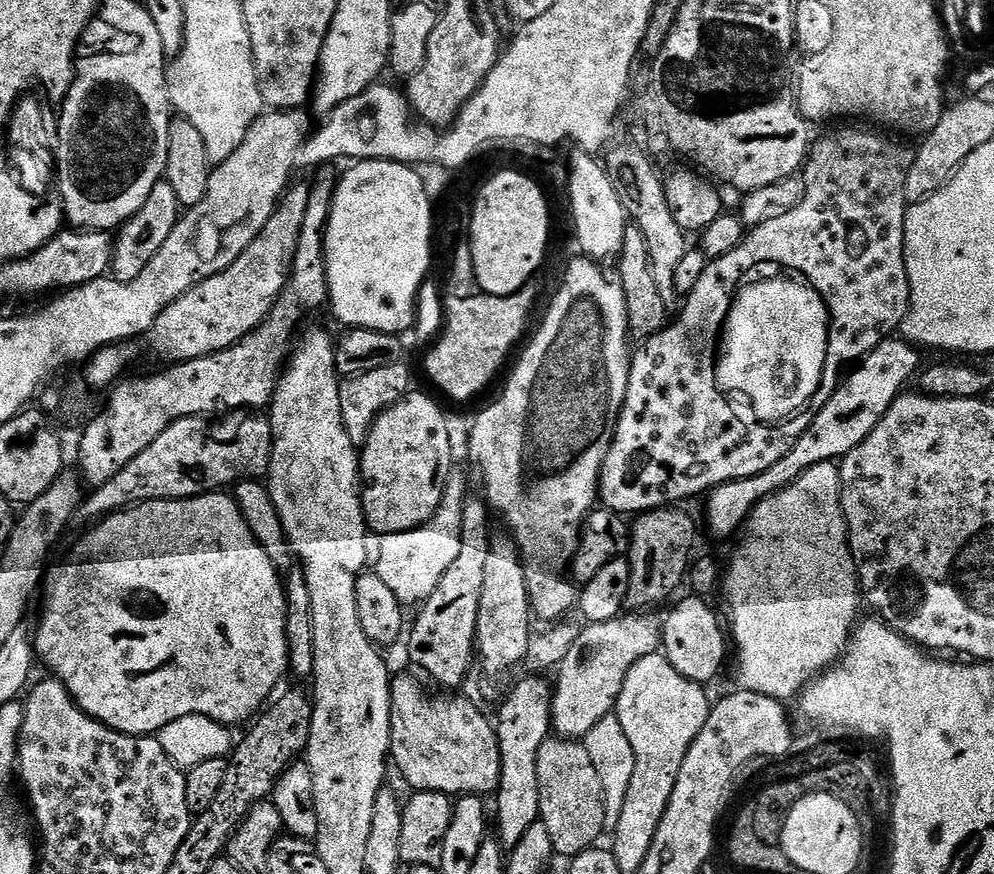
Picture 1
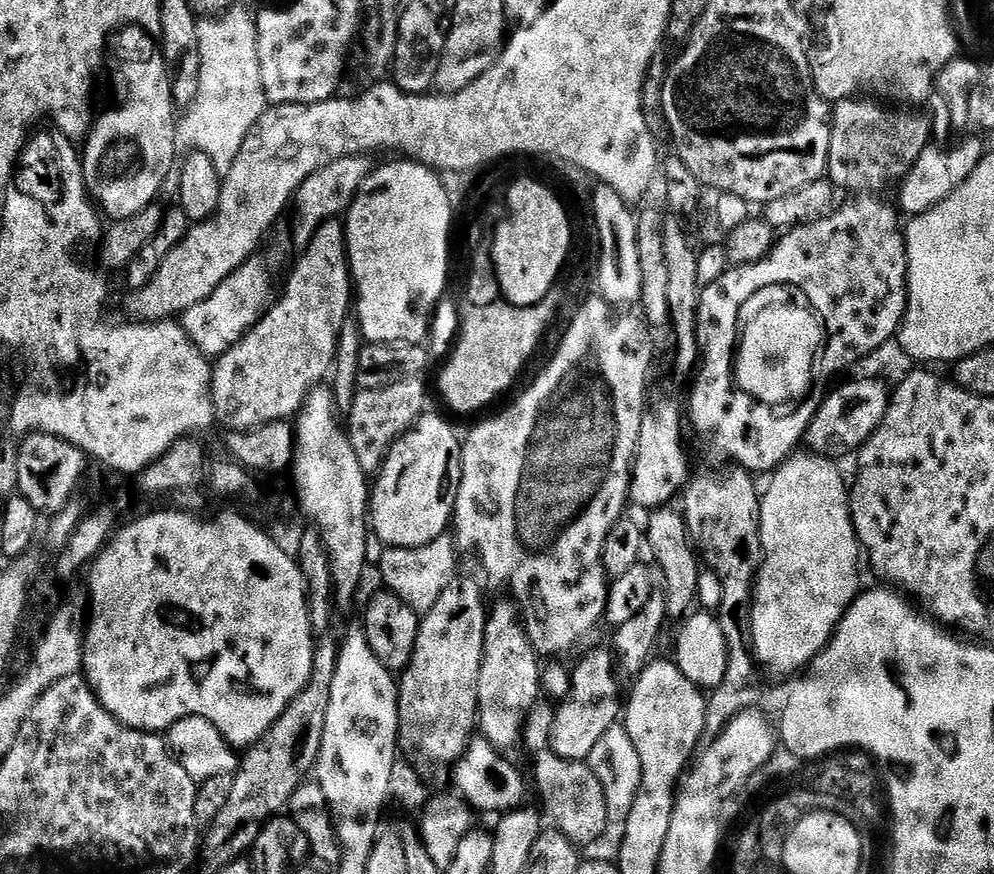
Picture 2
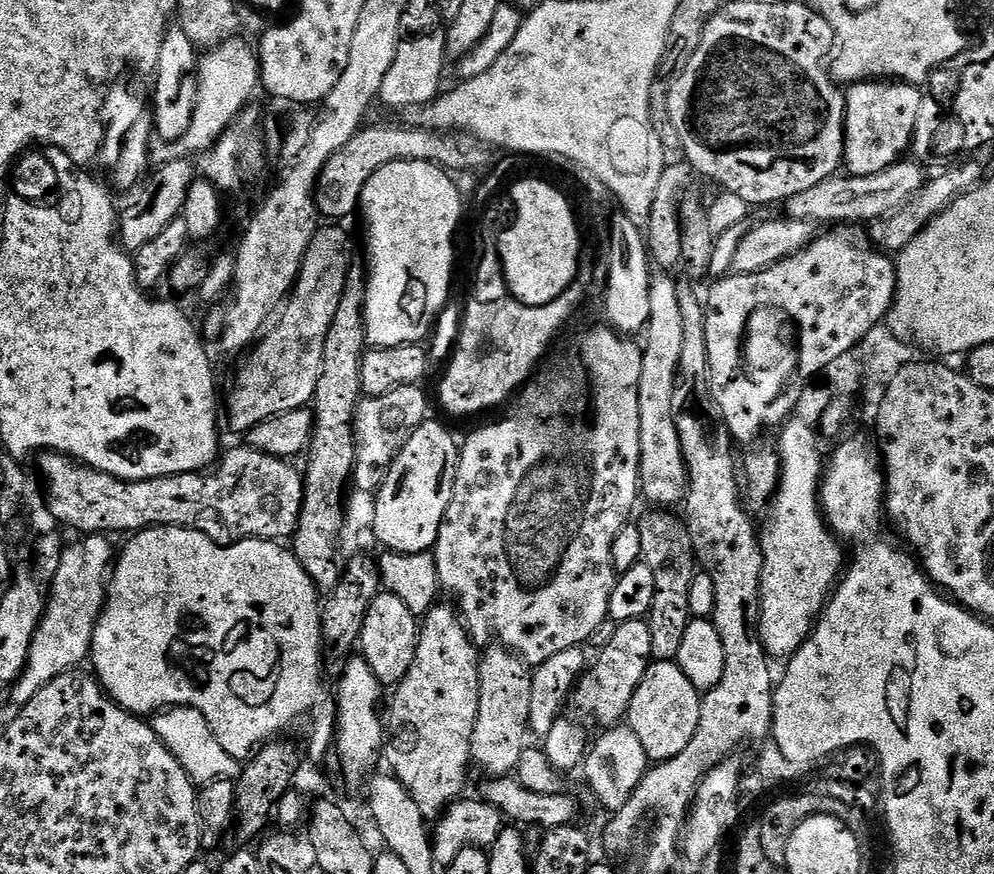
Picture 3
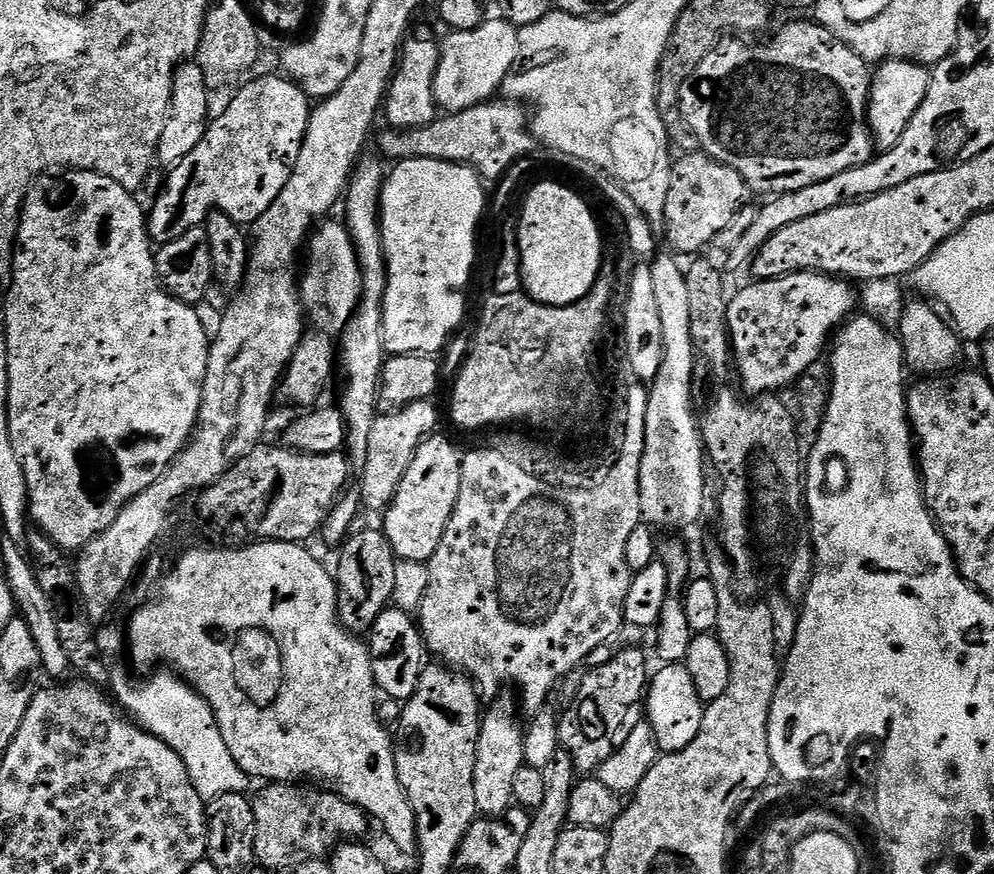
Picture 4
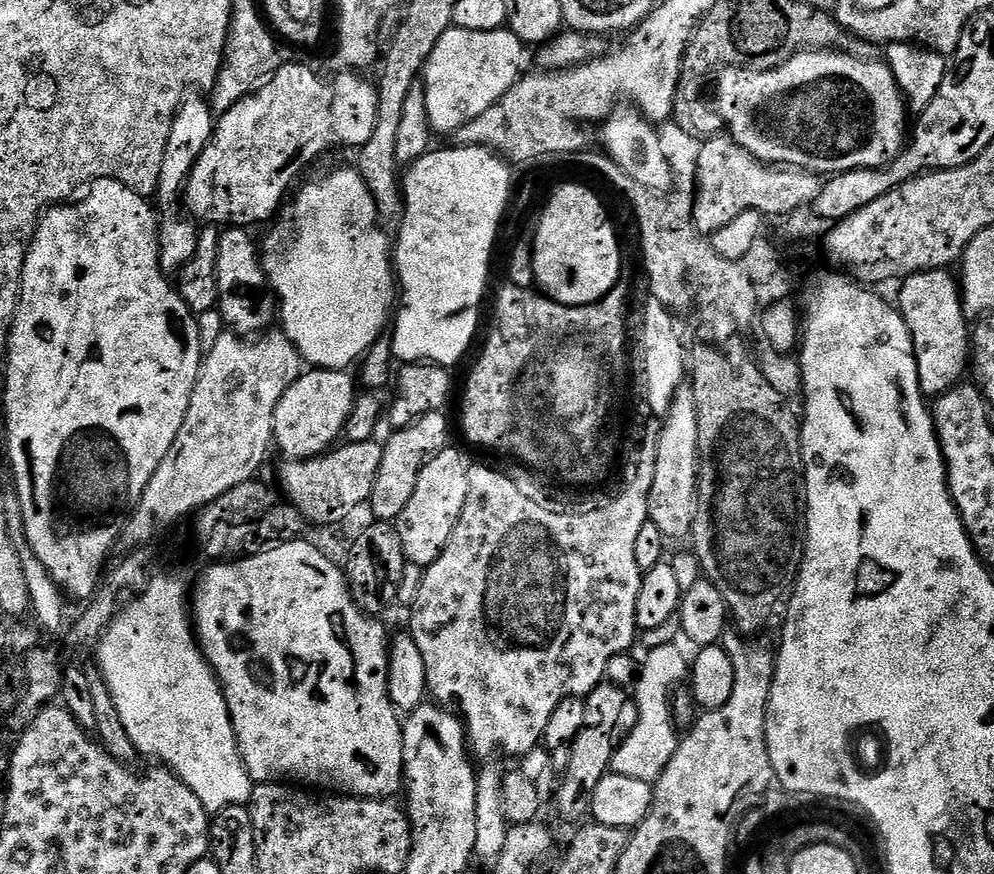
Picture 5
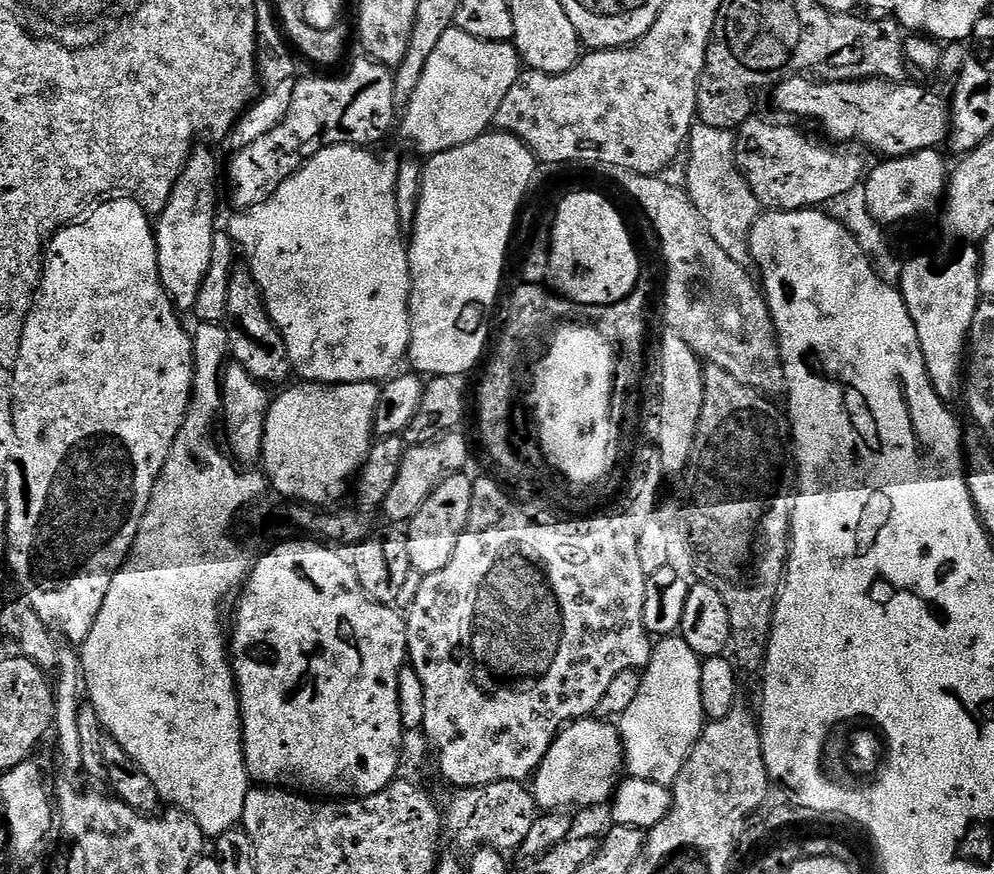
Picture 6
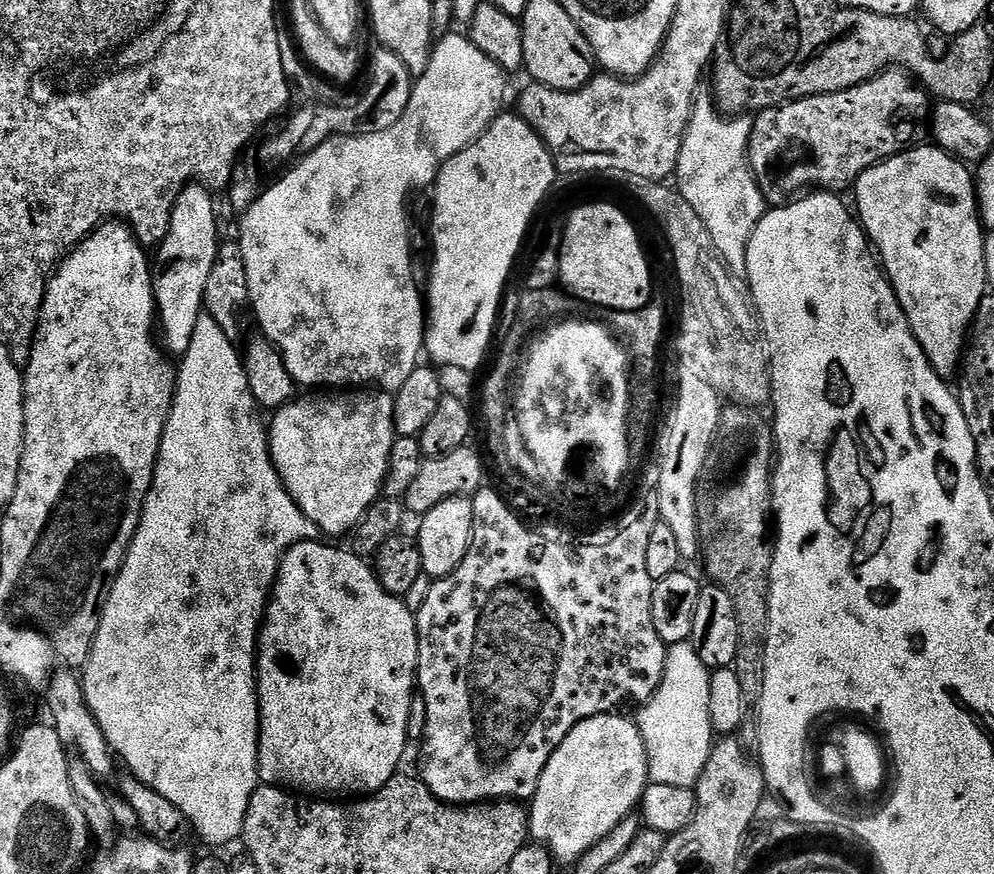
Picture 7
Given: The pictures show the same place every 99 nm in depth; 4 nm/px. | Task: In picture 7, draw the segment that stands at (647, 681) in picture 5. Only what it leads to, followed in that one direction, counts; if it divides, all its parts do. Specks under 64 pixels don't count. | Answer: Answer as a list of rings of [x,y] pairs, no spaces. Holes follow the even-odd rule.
[[[691,642],[668,648],[662,682],[641,708],[638,723],[648,755],[649,781],[695,789],[712,753],[714,733],[710,722],[710,670]]]

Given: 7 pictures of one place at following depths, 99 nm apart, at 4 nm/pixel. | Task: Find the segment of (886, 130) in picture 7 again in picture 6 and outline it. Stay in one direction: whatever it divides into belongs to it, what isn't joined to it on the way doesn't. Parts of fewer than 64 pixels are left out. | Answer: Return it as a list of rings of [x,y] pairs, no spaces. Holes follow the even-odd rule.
[[[753,118],[744,123],[735,133],[736,137],[736,167],[744,175],[744,181],[758,198],[761,206],[768,210],[782,212],[799,212],[801,208],[816,208],[825,206],[830,198],[845,193],[861,183],[865,175],[864,160],[855,156],[855,151],[841,150],[827,143],[819,144],[808,136],[803,136],[792,124],[775,124],[772,120]]]

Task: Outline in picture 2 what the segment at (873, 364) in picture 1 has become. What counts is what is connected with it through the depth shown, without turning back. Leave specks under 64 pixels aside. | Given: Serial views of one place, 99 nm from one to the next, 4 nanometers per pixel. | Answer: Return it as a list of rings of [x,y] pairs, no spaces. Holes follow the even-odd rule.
[[[849,379],[849,384],[836,388],[824,401],[819,401],[816,416],[810,422],[806,444],[812,452],[839,458],[847,452],[855,453],[874,434],[888,409],[889,389],[884,389],[879,379]]]

